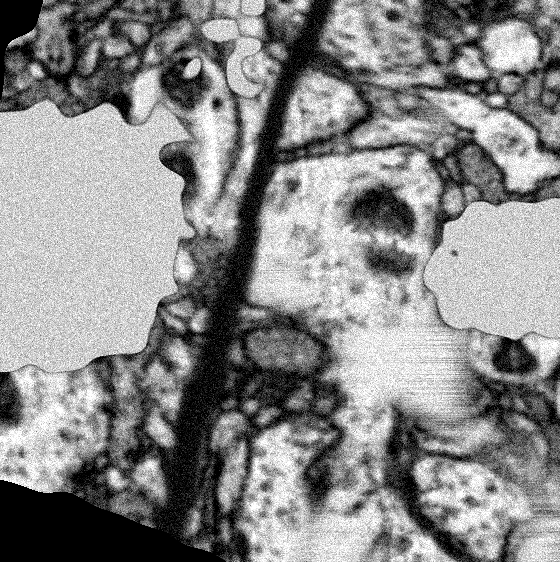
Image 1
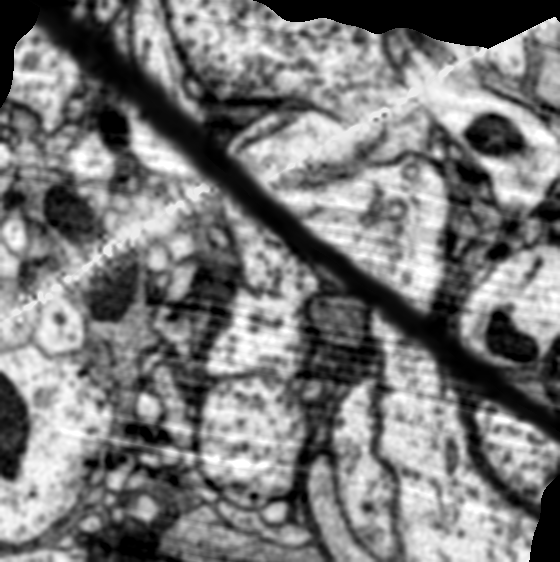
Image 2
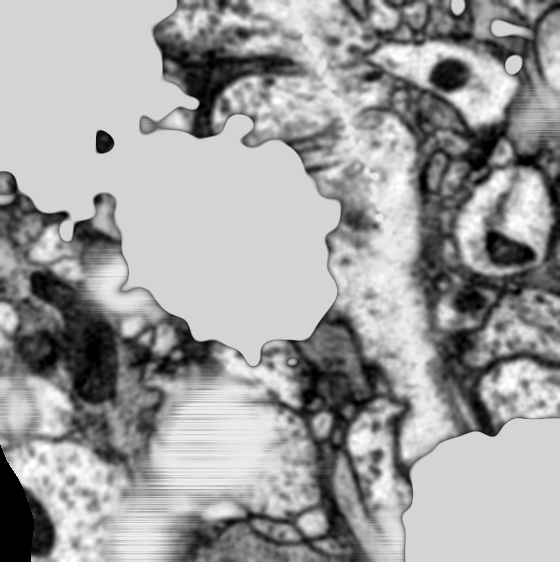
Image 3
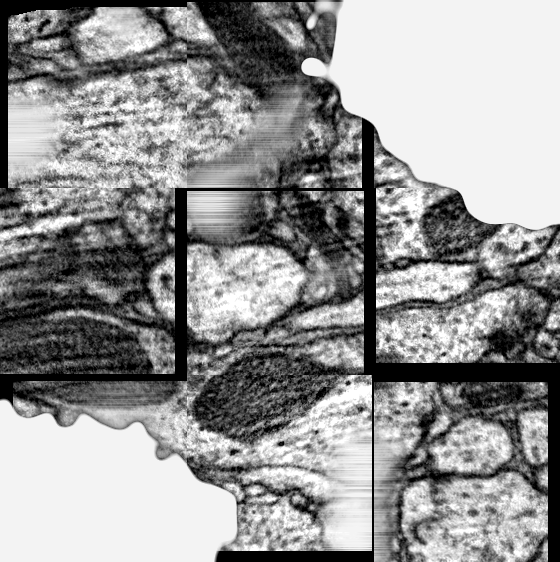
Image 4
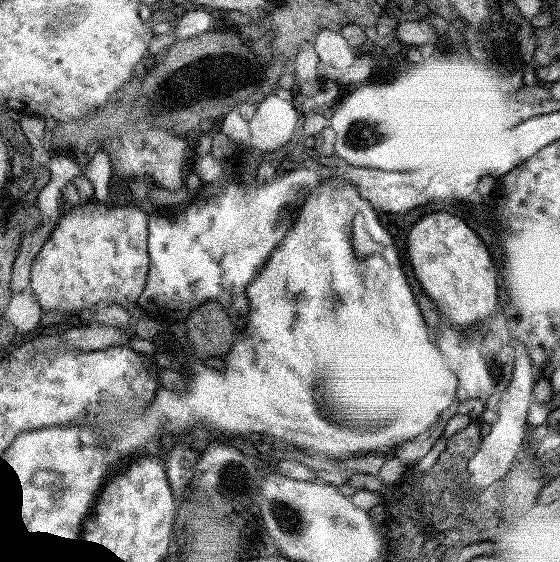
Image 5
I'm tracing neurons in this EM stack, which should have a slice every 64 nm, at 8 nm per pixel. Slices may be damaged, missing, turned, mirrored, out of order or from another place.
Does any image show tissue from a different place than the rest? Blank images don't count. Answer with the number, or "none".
4

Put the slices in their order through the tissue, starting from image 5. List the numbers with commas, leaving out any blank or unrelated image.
5, 1, 3, 2

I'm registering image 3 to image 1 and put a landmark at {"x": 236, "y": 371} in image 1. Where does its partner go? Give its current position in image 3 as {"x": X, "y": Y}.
{"x": 306, "y": 380}

